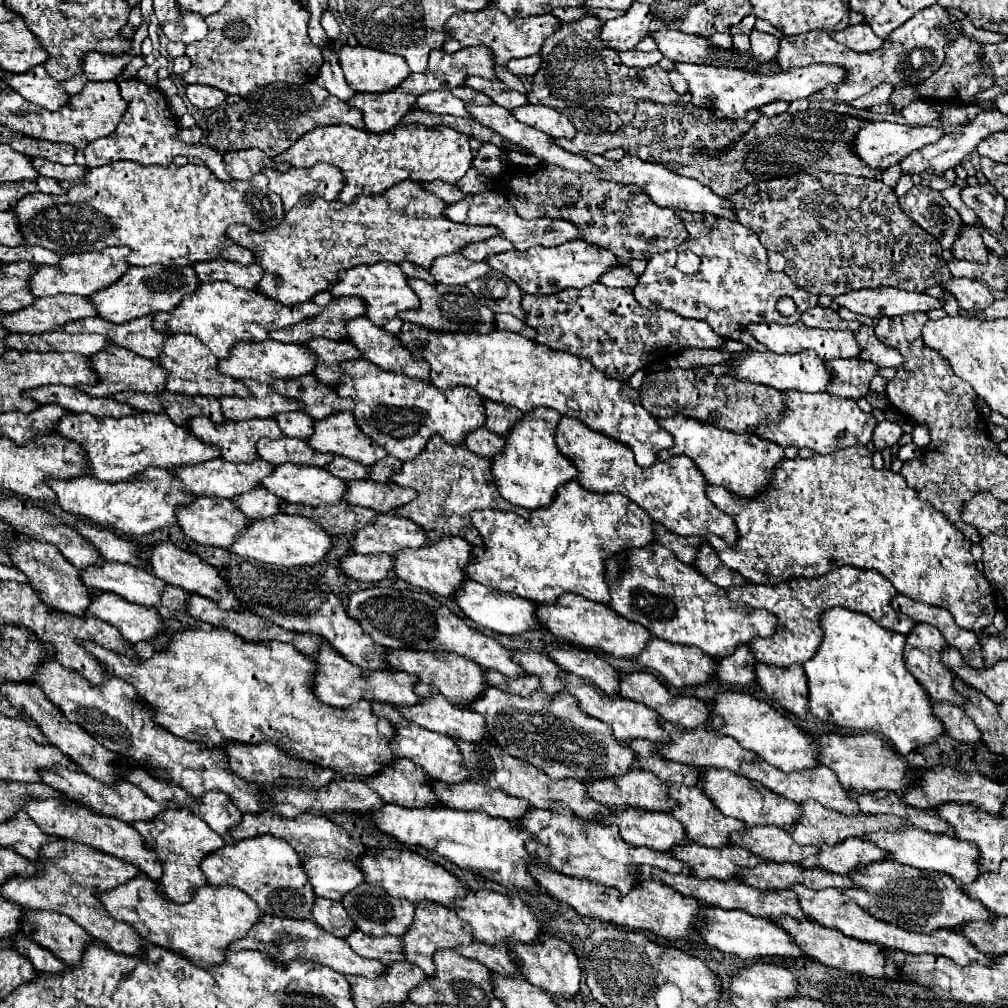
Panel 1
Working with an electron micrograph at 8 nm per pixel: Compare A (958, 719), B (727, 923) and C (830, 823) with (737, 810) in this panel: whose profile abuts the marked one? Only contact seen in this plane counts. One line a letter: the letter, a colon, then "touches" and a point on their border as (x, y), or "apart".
A: apart
B: apart
C: touches (799, 818)

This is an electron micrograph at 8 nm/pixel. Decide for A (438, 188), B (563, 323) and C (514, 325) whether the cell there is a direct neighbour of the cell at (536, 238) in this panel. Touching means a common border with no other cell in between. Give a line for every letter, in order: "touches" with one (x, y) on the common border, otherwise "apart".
A: touches (457, 200)
B: apart
C: apart

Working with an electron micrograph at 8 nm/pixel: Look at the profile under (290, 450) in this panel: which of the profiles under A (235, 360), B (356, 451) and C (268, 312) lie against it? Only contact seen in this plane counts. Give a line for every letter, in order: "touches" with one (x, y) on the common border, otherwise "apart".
A: apart
B: touches (318, 450)
C: apart

